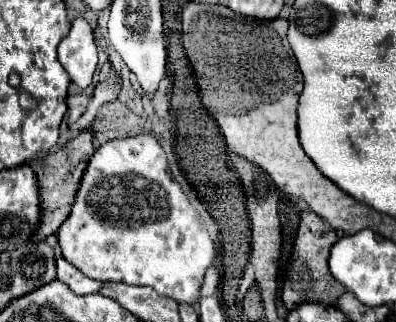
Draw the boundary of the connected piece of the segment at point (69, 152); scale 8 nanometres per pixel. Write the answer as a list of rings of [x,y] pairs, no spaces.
[[[83,130],[73,140],[69,140],[63,148],[59,148],[55,154],[47,154],[45,158],[35,158],[29,162],[37,176],[39,184],[39,200],[41,200],[41,216],[39,216],[39,228],[33,232],[31,240],[43,240],[49,234],[55,234],[59,226],[67,220],[71,212],[71,204],[75,200],[75,186],[79,186],[79,178],[85,172],[87,160],[93,156],[93,132]]]

